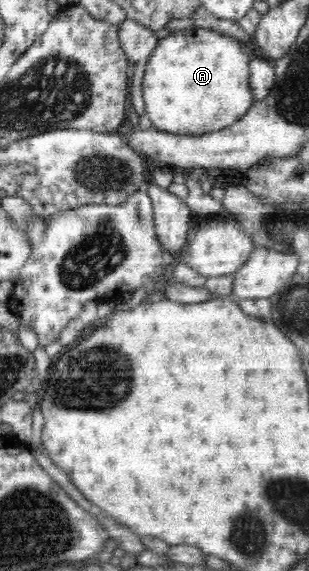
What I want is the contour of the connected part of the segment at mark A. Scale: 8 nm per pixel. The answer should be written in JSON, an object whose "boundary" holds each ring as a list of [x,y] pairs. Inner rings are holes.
{"boundary":[[[198,27],[172,31],[158,40],[146,62],[142,82],[145,114],[154,128],[168,133],[195,136],[227,128],[255,103],[250,89],[251,59],[248,47],[236,38]]]}

